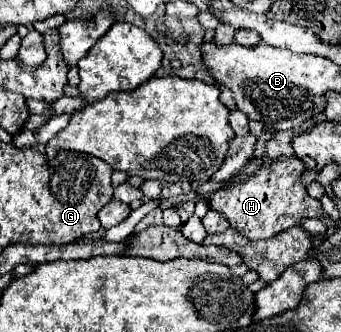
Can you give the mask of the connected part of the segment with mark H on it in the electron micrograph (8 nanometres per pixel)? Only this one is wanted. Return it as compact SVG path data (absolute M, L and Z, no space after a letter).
M279 157L269 169L261 167L257 175L213 193L209 207L221 211L231 227L239 229L249 239L269 239L279 231L299 225L303 217L319 219L323 215L323 207L321 201L307 195L305 185L301 183L303 169L305 165L297 157Z

